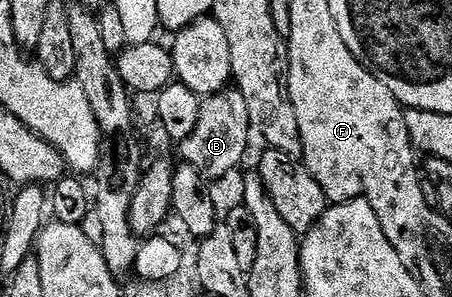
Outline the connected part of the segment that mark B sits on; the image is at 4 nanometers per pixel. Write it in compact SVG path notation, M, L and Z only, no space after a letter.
M231 86L202 99L199 124L196 125L195 132L178 145L177 150L180 150L181 160L186 165L193 166L202 178L212 182L225 177L240 164L249 146L249 136L251 138L252 134L247 102L243 94L237 91L236 87Z

